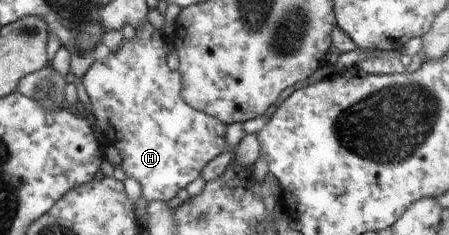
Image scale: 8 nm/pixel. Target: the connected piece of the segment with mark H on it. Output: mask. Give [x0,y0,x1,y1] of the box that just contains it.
[82,19,229,204]

